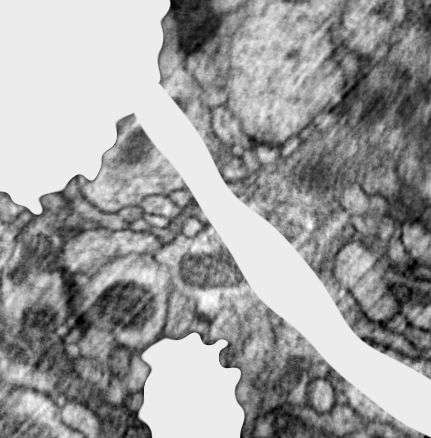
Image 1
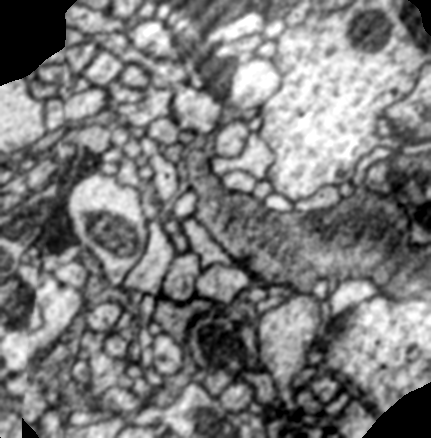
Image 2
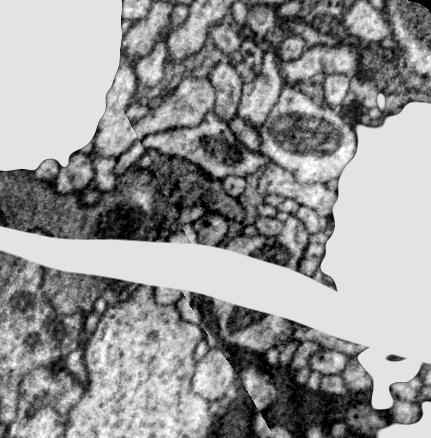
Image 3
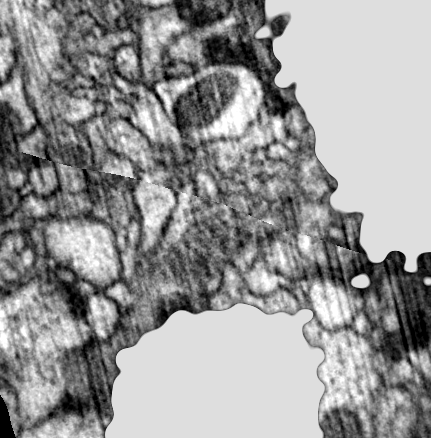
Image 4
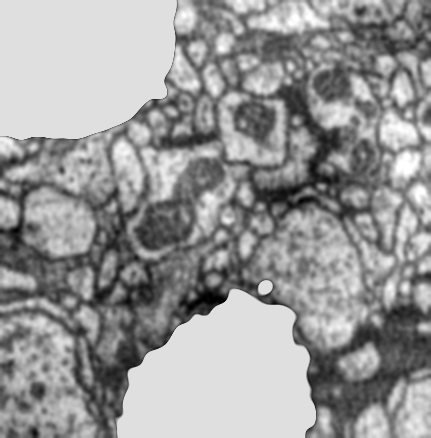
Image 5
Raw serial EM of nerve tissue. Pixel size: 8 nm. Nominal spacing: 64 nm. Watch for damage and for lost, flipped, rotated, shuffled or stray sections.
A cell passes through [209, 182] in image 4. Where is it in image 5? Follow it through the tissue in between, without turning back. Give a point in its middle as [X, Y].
[228, 218]

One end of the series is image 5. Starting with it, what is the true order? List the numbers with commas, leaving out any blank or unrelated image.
5, 1, 3, 4, 2

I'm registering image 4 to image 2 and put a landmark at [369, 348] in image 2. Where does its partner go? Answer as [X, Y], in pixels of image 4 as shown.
[44, 316]

